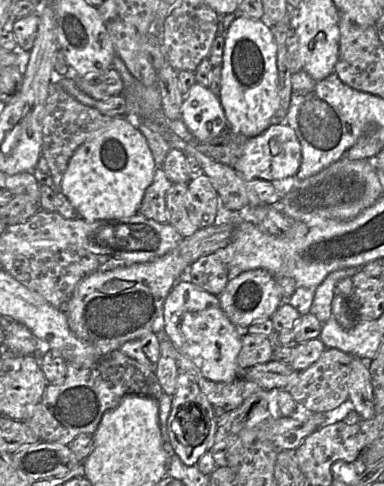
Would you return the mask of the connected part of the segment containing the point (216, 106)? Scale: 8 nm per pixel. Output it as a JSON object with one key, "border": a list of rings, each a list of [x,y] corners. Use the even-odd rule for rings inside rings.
{"border":[[[196,82],[184,96],[181,114],[182,121],[198,141],[211,140],[228,127],[218,96]]]}

